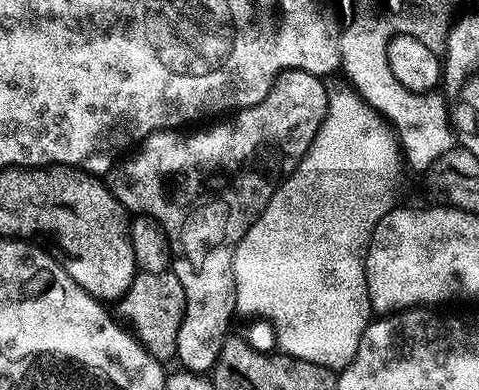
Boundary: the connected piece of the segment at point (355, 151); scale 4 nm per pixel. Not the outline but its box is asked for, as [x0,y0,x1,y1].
[234,87,404,369]

